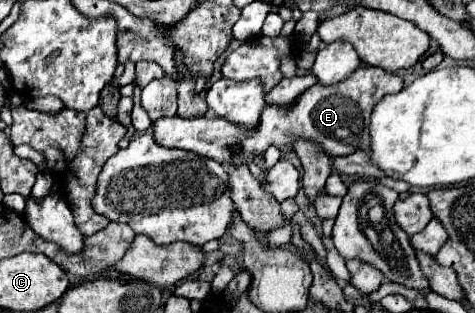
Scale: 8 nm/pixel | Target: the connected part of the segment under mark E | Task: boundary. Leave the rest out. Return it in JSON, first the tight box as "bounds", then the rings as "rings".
{"bounds":[152,65,404,165],"rings":[[[360,65],[346,79],[334,85],[316,83],[314,87],[304,91],[298,103],[290,109],[266,105],[256,133],[248,133],[246,129],[240,129],[238,125],[232,125],[224,121],[222,117],[214,117],[210,113],[204,117],[192,117],[192,119],[184,119],[176,115],[176,117],[156,119],[152,123],[154,141],[168,149],[184,149],[184,151],[198,153],[202,157],[216,159],[224,165],[228,161],[232,161],[232,165],[248,165],[254,161],[256,155],[264,153],[270,145],[276,145],[280,149],[284,147],[292,149],[292,143],[296,137],[314,139],[330,157],[338,157],[344,153],[354,153],[356,149],[368,149],[368,141],[370,141],[368,121],[370,121],[370,113],[376,101],[388,93],[398,93],[402,87],[404,83],[400,75],[388,73],[378,67]]]}

